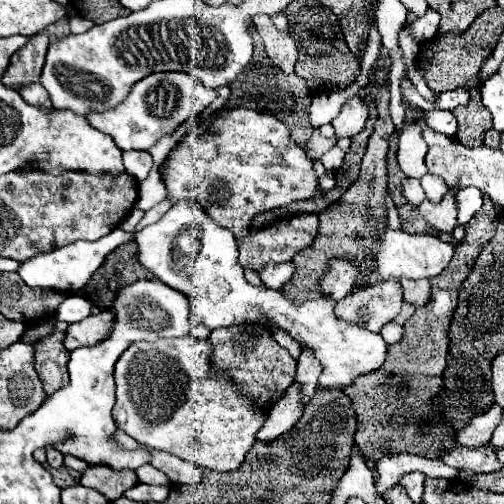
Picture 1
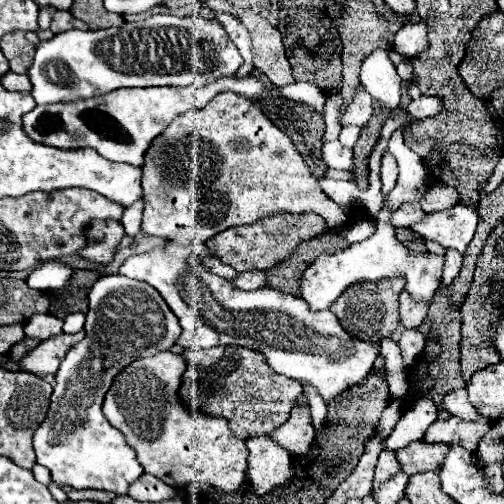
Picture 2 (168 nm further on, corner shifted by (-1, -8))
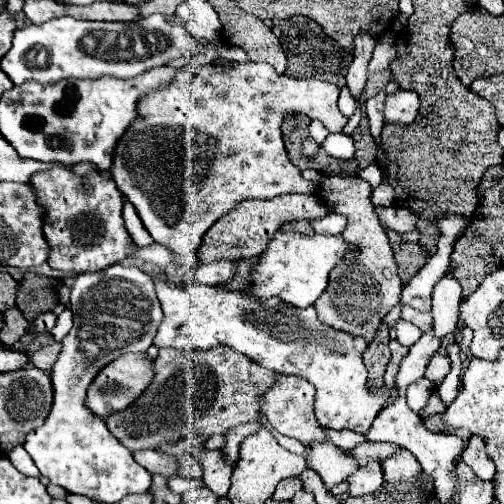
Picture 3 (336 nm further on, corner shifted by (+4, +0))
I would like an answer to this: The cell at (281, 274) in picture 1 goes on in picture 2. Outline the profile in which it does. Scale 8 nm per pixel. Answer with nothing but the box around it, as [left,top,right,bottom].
[232,270,266,290]

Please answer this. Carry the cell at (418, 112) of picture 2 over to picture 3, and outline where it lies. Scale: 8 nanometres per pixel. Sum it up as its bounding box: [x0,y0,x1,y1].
[383,90,419,126]

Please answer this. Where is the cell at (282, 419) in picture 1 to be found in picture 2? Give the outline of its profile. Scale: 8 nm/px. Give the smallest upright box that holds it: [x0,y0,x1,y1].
[246,436,292,496]

